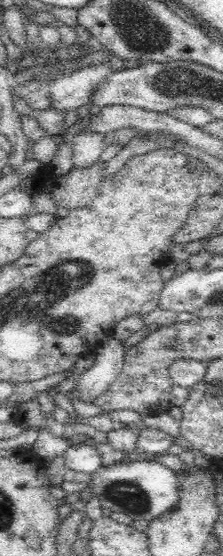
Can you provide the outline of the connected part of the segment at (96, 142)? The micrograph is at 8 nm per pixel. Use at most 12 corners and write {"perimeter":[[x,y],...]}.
{"perimeter":[[83,129],[72,136],[72,161],[93,164],[106,148],[105,133]]}

